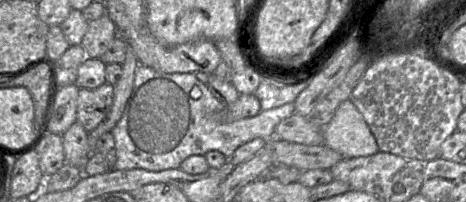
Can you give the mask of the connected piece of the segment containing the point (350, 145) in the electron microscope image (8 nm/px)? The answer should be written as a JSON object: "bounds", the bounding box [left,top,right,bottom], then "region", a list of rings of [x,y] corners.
{"bounds":[321,99,379,158],"region":[[[348,99],[336,109],[331,121],[321,128],[323,143],[344,158],[370,156],[379,151],[376,139],[357,107]]]}

